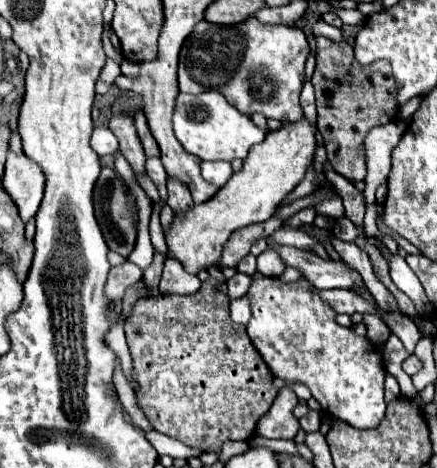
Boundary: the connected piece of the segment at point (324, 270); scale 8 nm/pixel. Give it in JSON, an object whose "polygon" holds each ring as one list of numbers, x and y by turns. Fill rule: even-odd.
{"polygon":[[259,239,251,247,251,255,261,255,265,249,277,249,277,253,283,257,287,265,299,267,305,279,311,279,311,283,317,289,363,289,365,281,359,275,357,269,349,267,343,261,331,261,321,259,319,255,305,253,295,247,277,247,271,243,271,239]]}

